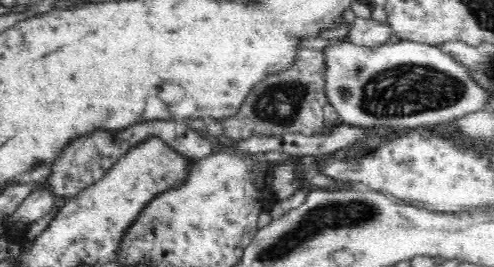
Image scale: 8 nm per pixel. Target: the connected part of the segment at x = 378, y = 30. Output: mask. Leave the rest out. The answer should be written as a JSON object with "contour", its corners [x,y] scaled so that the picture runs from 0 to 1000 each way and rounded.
{"contour":[[[721,67],[704,112],[702,139],[717,169],[747,180],[789,154],[787,139],[794,139],[794,127],[796,109],[783,86]]]}

